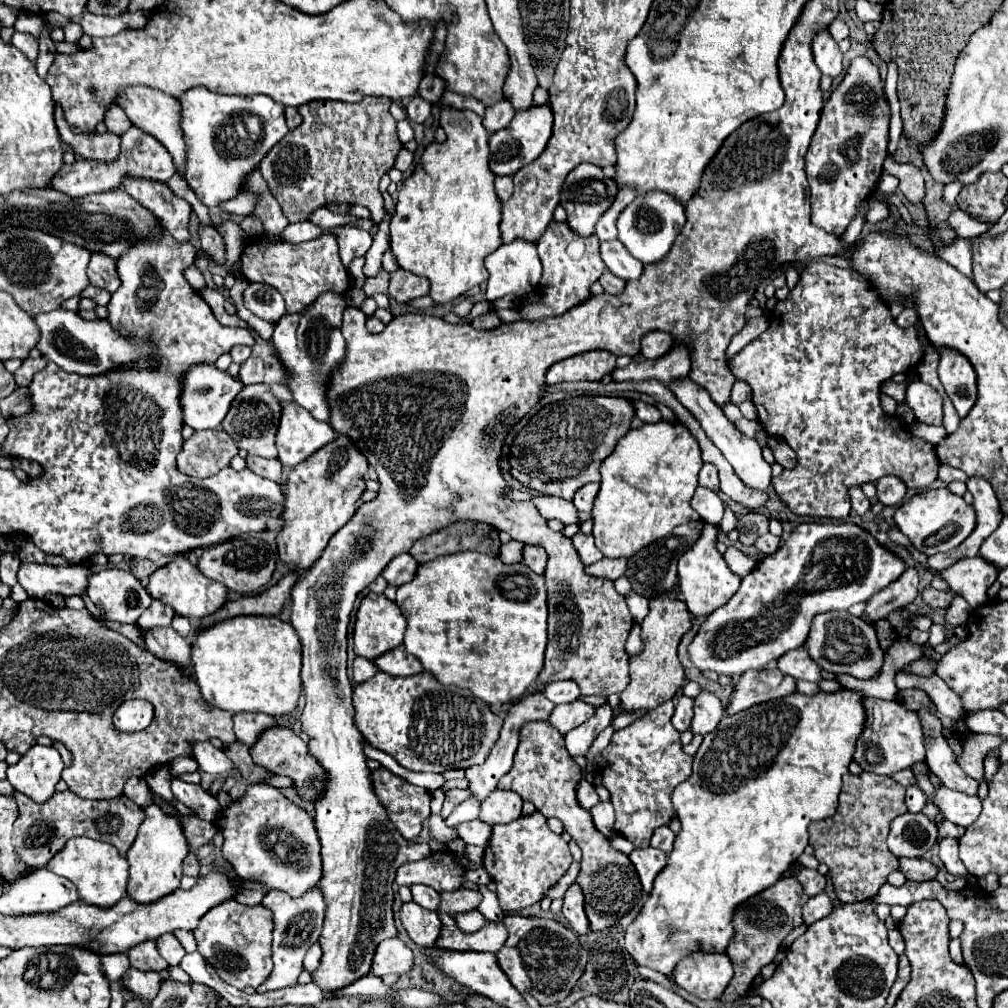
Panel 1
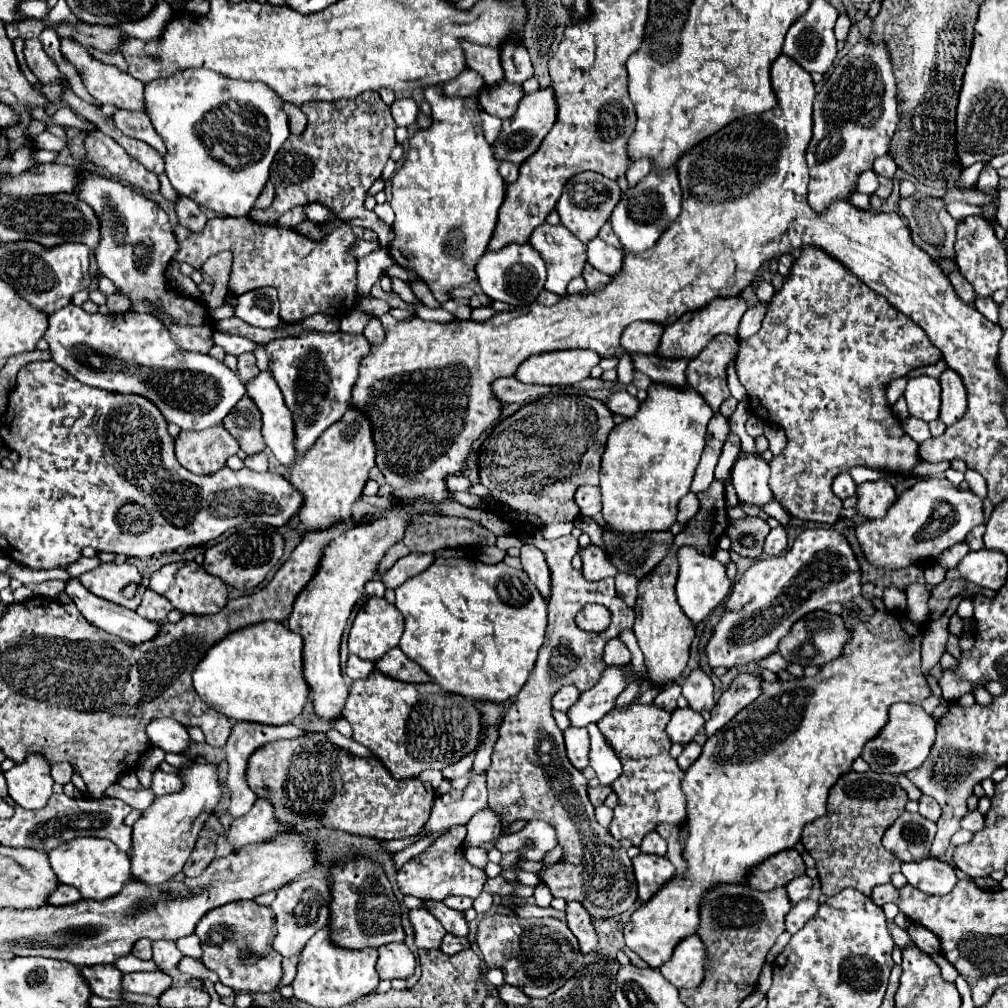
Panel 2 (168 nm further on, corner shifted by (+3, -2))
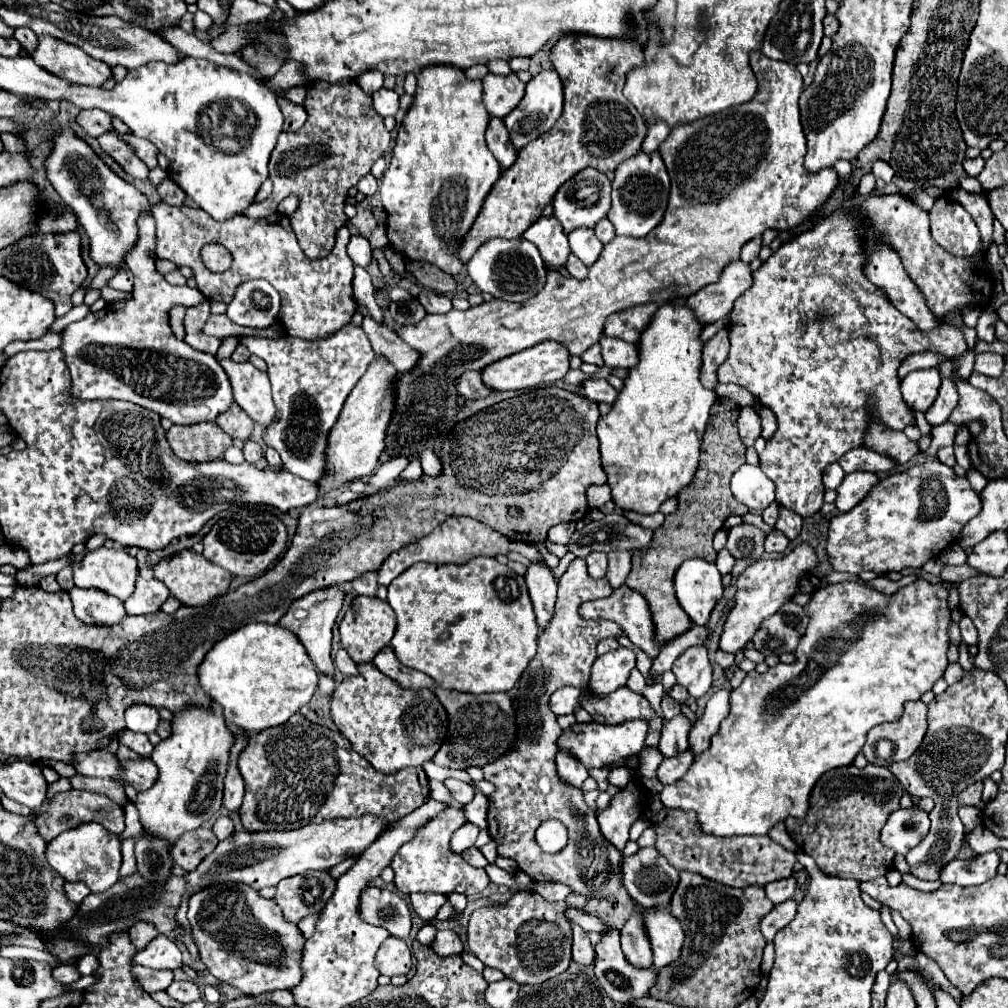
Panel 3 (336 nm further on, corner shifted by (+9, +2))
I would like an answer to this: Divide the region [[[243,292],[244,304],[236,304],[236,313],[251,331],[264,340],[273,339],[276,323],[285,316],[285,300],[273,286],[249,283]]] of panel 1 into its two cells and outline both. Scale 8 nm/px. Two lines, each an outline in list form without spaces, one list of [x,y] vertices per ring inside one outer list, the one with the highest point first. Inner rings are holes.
[[[249,283],[243,292],[246,308],[252,315],[274,325],[285,316],[285,300],[273,286]]]
[[[240,302],[240,304],[236,304],[235,308],[235,314],[237,314],[241,320],[246,322],[246,325],[248,325],[252,332],[256,331],[258,336],[264,340],[270,341],[273,339],[273,332],[275,329],[274,324],[263,321],[258,317],[255,317],[255,315],[252,315],[251,312],[248,311],[248,308],[246,308],[245,304],[242,304],[242,302]]]

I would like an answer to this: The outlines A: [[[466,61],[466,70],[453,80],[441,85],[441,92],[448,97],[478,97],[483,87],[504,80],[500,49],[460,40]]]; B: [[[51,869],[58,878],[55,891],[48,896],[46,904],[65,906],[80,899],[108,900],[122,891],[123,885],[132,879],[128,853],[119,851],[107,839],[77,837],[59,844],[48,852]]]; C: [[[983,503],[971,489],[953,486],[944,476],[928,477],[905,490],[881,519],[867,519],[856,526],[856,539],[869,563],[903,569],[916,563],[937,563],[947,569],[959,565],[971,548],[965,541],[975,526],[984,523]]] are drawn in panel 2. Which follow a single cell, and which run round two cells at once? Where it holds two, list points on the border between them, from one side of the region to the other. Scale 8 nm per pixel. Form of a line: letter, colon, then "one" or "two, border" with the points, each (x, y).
A: two, border (466, 68), (472, 69), (483, 80), (485, 86)
B: two, border (58, 883), (68, 883), (73, 886), (82, 898)
C: two, border (964, 541), (950, 545), (935, 562)

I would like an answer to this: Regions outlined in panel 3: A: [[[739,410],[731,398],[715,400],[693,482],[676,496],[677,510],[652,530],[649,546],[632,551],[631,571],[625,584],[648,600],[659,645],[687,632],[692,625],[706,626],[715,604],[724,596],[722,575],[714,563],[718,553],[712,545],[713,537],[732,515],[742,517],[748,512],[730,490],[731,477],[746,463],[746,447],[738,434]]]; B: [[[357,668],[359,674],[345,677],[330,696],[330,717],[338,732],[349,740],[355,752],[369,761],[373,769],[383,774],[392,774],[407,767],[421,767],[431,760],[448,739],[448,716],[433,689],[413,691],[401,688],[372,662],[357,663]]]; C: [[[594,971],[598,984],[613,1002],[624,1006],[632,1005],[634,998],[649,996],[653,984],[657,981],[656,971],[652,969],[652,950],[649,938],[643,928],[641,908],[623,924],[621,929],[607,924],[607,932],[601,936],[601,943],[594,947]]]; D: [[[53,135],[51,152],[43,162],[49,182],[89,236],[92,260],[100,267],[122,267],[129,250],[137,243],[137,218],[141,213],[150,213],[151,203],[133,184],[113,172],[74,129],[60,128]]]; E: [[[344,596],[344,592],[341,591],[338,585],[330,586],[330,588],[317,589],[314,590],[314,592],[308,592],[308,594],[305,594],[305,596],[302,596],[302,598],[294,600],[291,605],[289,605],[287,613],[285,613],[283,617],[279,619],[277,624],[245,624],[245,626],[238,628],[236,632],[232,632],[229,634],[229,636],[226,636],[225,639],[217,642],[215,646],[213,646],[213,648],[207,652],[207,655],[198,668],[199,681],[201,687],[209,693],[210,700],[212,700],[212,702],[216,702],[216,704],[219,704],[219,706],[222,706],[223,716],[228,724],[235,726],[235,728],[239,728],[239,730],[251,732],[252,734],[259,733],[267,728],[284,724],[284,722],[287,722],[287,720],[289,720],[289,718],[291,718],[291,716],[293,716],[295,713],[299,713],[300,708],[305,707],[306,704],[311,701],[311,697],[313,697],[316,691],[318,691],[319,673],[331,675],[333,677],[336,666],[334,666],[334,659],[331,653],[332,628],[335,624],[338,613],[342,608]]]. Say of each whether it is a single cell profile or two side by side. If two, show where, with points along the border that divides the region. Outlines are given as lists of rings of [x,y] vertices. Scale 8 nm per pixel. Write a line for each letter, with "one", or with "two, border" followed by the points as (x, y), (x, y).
A: two, border (713, 563), (698, 556), (689, 558), (673, 576), (673, 590), (677, 602), (693, 624)
B: one
C: two, border (620, 929), (619, 946), (624, 957), (637, 967), (650, 968)
D: one
E: two, border (277, 623), (282, 627), (286, 627), (296, 636), (305, 648), (318, 673)

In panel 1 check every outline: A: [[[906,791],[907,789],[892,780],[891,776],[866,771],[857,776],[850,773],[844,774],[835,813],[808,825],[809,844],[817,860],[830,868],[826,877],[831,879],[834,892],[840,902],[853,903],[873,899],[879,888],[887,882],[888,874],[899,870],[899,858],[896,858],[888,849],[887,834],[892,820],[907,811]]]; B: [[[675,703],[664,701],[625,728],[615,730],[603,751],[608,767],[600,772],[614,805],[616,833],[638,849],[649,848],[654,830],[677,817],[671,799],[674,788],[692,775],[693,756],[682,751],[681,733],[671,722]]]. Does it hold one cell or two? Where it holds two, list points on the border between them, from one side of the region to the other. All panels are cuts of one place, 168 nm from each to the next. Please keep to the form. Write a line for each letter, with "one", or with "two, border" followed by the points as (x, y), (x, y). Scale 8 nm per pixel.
A: one
B: one

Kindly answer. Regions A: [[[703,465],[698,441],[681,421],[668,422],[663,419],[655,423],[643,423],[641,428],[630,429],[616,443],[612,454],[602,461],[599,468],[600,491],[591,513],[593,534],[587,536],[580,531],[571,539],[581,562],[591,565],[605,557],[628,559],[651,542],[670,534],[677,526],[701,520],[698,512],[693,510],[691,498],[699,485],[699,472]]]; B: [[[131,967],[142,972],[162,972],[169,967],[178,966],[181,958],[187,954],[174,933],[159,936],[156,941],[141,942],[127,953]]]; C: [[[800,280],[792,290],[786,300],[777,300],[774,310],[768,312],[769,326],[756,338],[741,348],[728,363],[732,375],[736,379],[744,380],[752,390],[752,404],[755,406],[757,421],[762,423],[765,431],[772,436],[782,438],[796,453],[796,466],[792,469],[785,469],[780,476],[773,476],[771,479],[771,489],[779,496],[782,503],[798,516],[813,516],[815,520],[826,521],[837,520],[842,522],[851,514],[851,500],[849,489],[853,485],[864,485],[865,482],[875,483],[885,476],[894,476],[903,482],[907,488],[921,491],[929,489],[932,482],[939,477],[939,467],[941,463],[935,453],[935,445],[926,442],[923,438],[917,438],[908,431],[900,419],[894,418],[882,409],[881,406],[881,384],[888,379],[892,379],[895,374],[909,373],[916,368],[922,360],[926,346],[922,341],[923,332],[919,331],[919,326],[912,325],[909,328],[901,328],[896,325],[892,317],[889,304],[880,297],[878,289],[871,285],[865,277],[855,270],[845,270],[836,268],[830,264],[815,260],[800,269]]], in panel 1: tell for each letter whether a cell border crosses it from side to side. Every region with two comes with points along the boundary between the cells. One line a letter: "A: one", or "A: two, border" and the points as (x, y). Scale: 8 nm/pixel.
A: two, border (593, 534), (595, 546), (604, 557)
B: two, border (155, 941), (157, 952), (169, 966)
C: one

